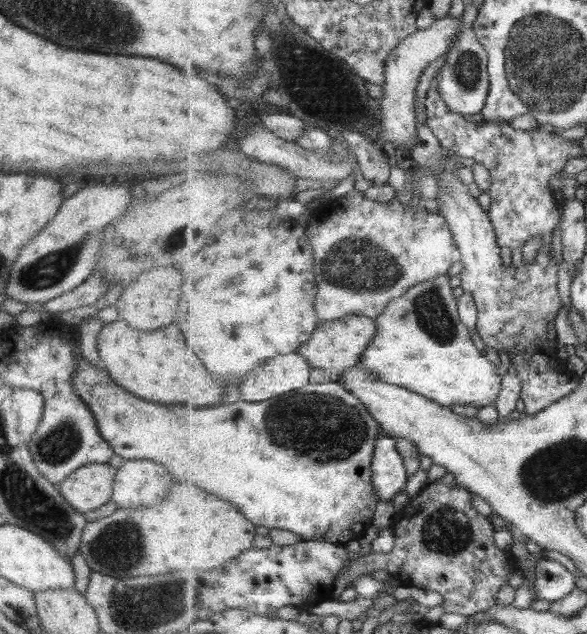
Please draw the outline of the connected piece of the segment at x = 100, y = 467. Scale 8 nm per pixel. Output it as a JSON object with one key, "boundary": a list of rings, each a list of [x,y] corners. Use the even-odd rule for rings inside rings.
{"boundary":[[[109,463],[81,466],[58,486],[78,512],[90,512],[112,498],[116,469]]]}

